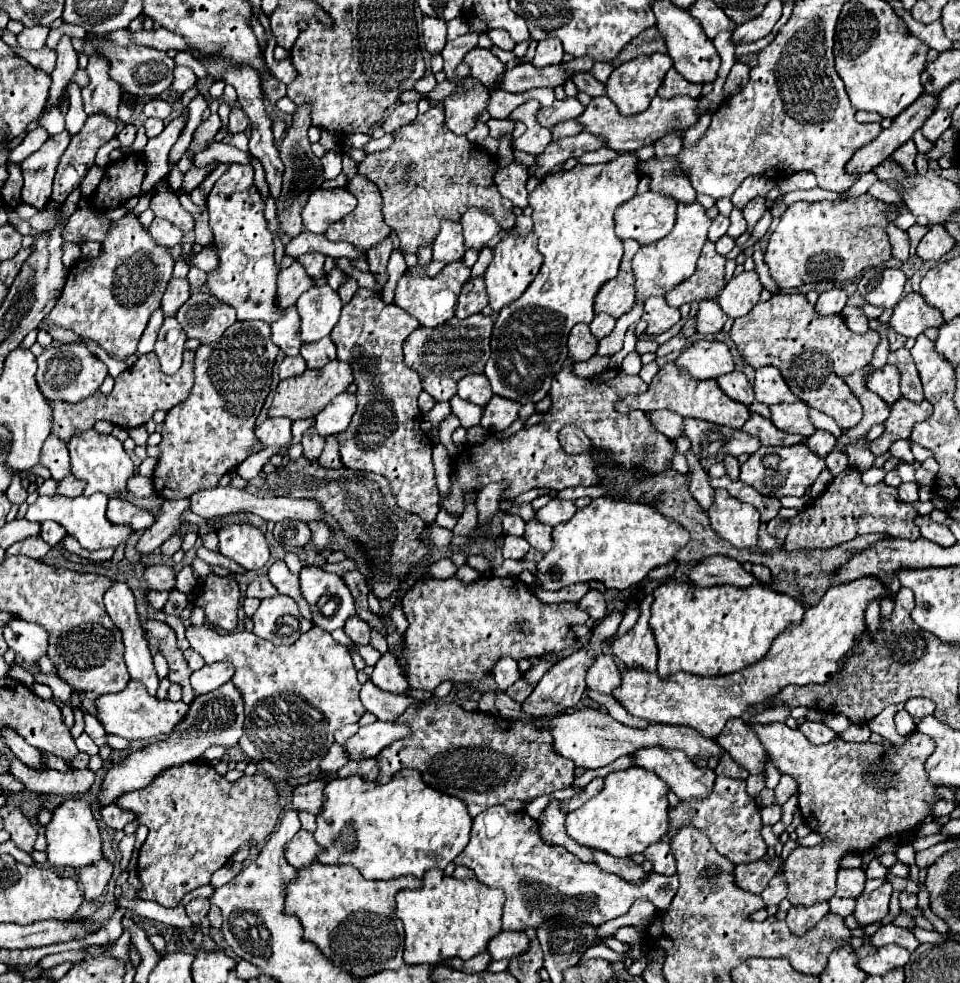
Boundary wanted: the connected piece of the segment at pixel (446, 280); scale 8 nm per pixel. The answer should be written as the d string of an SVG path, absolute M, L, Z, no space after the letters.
M457 261L453 265L445 265L435 277L417 277L411 279L407 275L401 277L395 289L395 303L405 309L409 315L413 315L423 327L437 327L445 323L447 319L455 317L457 309L457 299L461 293L463 283L469 279L471 271L463 265L463 261Z

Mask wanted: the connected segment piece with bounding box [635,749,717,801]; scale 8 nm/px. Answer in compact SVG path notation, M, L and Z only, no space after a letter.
M641 749L635 753L635 765L659 775L681 801L705 799L711 793L717 777L711 769L689 763L681 751Z

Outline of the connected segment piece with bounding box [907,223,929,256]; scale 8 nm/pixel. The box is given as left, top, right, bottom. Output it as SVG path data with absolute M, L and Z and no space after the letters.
M916 223L907 230L907 233L911 241L910 256L915 255L916 247L919 241L927 233L927 231L929 231L929 227L927 225L921 226Z

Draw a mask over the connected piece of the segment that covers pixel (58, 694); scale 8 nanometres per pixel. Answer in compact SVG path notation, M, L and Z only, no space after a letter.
M40 672L34 678L36 682L49 686L54 697L59 698L63 702L69 702L73 690L57 675L45 675Z

